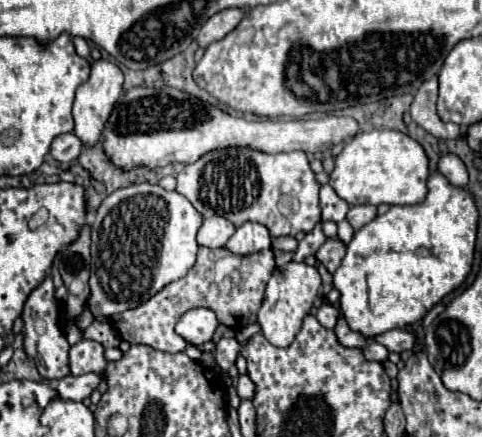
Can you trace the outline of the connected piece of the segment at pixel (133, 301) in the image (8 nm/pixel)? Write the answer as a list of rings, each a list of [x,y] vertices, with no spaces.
[[[139,183],[119,189],[103,199],[91,223],[91,297],[89,309],[97,321],[137,307],[161,291],[167,283],[181,279],[193,265],[197,253],[195,235],[203,223],[199,211],[177,191]]]

